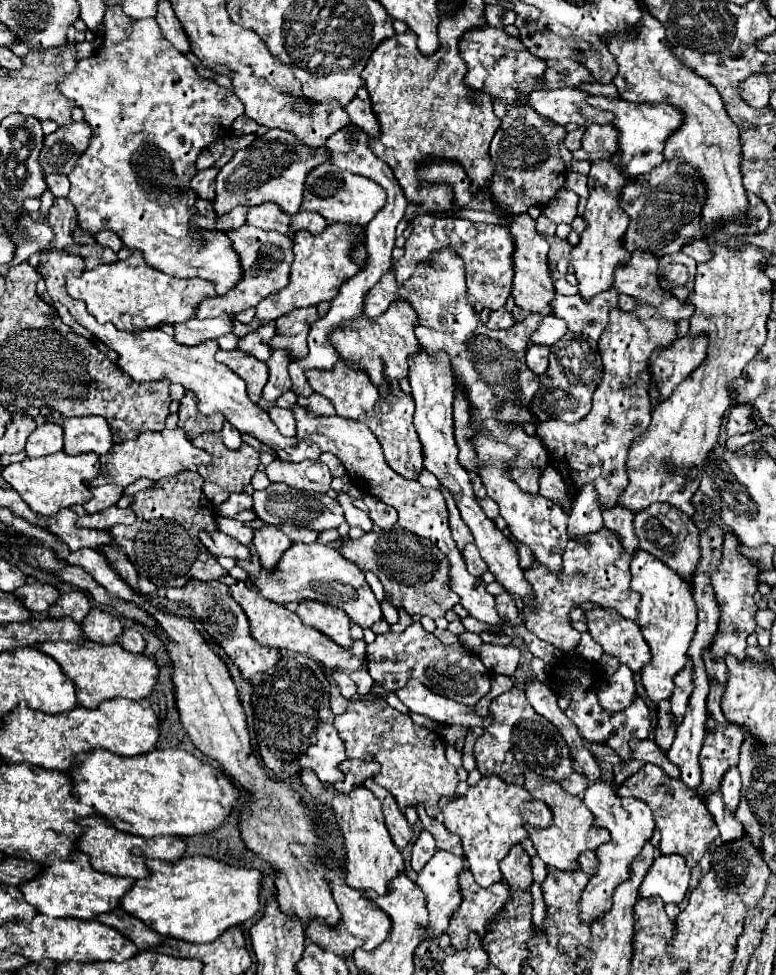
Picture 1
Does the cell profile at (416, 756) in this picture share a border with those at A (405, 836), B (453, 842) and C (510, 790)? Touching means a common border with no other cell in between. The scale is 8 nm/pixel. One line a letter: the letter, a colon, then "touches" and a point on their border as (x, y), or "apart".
A: touches (390, 793)
B: touches (427, 811)
C: touches (438, 802)

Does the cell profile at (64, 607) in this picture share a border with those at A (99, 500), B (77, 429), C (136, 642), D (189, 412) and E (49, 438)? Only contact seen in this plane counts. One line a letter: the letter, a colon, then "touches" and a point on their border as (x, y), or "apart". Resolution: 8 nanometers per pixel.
A: apart
B: apart
C: apart
D: apart
E: apart

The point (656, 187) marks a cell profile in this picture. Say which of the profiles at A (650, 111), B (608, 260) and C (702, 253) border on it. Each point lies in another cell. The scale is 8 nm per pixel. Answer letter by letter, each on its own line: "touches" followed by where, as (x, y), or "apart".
A: touches (650, 170)
B: touches (627, 218)
C: touches (694, 241)

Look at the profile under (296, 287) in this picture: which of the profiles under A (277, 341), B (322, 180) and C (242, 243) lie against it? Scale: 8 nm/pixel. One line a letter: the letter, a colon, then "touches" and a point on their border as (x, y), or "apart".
A: touches (295, 309)
B: touches (346, 223)
C: touches (288, 276)

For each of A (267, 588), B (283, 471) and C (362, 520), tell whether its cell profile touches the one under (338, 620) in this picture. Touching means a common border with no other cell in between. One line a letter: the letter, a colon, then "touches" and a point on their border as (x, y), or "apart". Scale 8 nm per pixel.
A: touches (330, 605)
B: apart
C: apart

